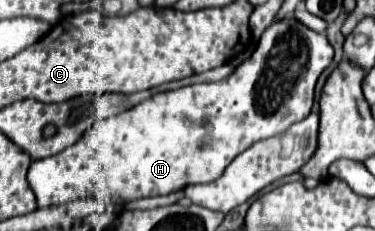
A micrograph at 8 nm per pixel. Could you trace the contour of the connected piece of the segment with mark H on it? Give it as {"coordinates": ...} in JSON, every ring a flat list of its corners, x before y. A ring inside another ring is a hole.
{"coordinates":[[291,16,273,22,263,32,251,58,237,66,227,78,155,94,131,110,95,122,79,142,63,152,33,162,27,178,37,196,37,208,67,204,79,198,97,198,103,206,125,206,135,198,167,196,189,184,213,182,245,148,257,140,281,134,291,124,307,118,313,106,315,82,331,60,333,48,325,34,309,30]]}

